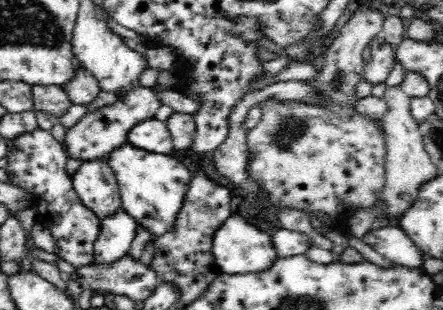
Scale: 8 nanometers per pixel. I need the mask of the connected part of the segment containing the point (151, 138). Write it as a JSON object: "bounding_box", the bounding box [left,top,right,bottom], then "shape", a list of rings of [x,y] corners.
{"bounding_box":[127,117,176,155],"shape":[[[154,117],[133,126],[127,133],[127,142],[160,154],[172,155],[176,150],[166,122],[160,122]]]}

